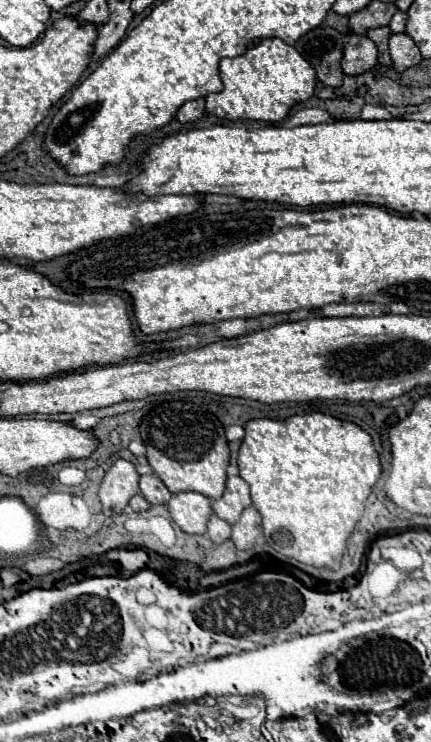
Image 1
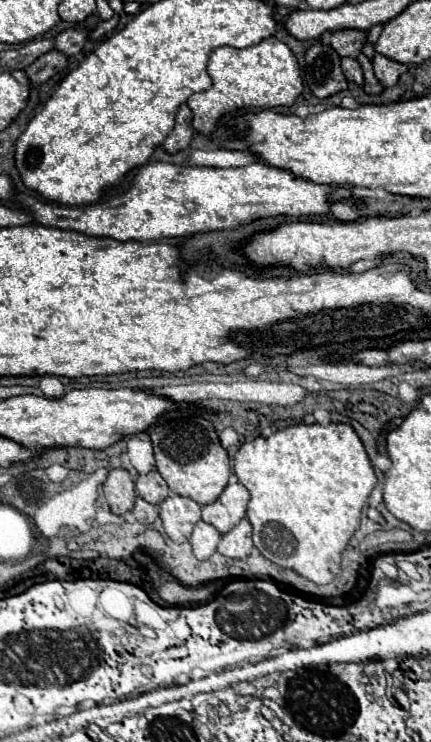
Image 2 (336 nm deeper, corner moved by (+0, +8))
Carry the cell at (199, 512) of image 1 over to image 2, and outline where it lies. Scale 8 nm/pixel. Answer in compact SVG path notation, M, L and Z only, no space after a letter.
M169 495L161 503L159 511L163 519L165 533L175 541L175 543L185 543L189 541L189 535L197 521L201 519L201 505L189 497L181 495Z

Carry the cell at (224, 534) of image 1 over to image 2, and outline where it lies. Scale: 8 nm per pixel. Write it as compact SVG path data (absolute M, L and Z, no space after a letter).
M199 521L193 529L193 535L191 535L191 545L193 545L193 553L197 559L209 559L215 551L217 551L217 543L221 539L221 533L205 523L205 521Z

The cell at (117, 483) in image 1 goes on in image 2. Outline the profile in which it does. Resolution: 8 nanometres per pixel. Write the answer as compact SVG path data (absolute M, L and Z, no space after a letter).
M113 467L103 483L103 493L115 515L131 511L135 503L135 485L129 471L125 471L123 467Z

